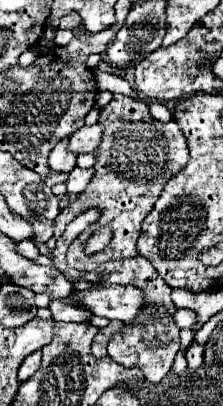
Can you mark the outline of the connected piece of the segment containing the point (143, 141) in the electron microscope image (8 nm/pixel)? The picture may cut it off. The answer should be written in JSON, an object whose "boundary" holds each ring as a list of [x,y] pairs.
{"boundary":[[[114,94],[114,98],[100,110],[98,124],[104,128],[104,136],[100,146],[92,152],[96,156],[96,174],[86,190],[54,218],[54,236],[46,244],[50,250],[56,246],[56,240],[66,230],[68,222],[92,206],[106,206],[106,214],[110,210],[120,216],[128,214],[128,236],[136,234],[138,240],[144,216],[152,210],[168,180],[188,164],[190,154],[178,122],[154,120],[148,112],[148,104],[140,98]]]}

